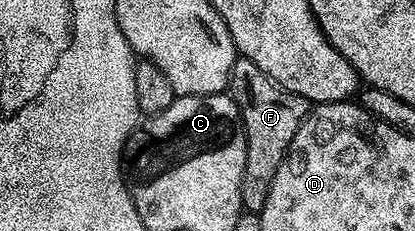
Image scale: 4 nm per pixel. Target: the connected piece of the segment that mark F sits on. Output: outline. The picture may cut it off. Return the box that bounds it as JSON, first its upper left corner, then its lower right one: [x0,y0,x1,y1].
[228,57,312,213]

